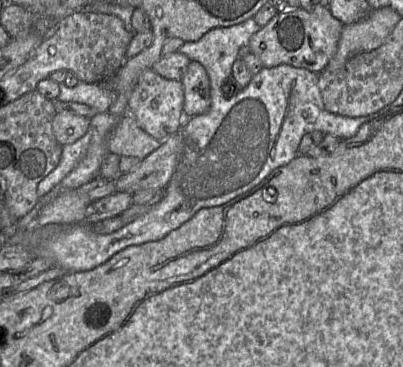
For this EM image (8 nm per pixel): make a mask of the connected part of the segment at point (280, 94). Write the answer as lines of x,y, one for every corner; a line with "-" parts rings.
249,18
233,26
213,28
198,41
185,42
180,47
181,53
187,55
191,61
201,63
206,69
210,80
211,105
206,113
185,119
180,129
184,139
183,152
171,179
163,189
163,196
159,202
133,222
108,234
97,234
93,230
93,224
82,222
68,232
45,242
42,250
54,254
68,265
81,266
82,271
94,269
129,246
164,238
168,233
191,219
200,209
225,204
246,193
265,177
300,154
299,144
304,134
320,131
339,139
346,139
354,136
364,123
382,116
382,113
372,113
361,117
346,117
327,111
318,87
318,74
287,64
272,68
263,67
258,74
252,76
248,86
226,93
225,85
231,79
232,67
238,58
240,48
248,45
250,37
260,28
261,26
253,18

